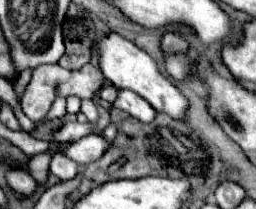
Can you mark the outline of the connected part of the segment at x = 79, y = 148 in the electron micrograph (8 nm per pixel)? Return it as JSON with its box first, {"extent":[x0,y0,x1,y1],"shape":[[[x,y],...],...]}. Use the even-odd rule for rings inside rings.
{"extent":[64,134,110,166],"shape":[[[88,134],[82,140],[72,142],[64,152],[80,166],[86,166],[94,160],[100,160],[108,148],[110,148],[110,142],[102,134]]]}

